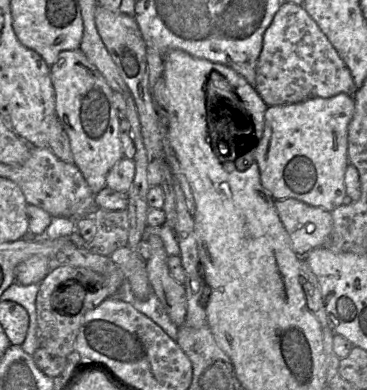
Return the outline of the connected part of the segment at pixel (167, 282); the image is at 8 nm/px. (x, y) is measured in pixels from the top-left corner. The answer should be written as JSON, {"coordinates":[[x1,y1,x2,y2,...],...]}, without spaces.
{"coordinates":[[149,235,151,247,150,258,146,261,146,269,152,291,162,303,171,321,177,326,185,324,186,293,184,284,177,282,170,274,167,258,161,238]]}

